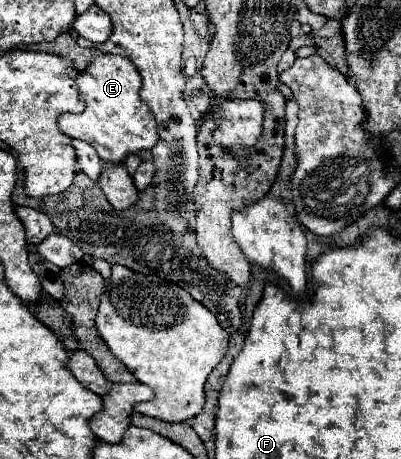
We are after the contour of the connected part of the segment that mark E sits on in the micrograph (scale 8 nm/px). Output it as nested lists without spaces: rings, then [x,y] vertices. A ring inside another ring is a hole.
[[[100,54],[84,72],[80,72],[76,84],[86,102],[86,110],[82,114],[62,114],[58,118],[58,126],[64,134],[92,144],[98,156],[110,164],[124,164],[130,154],[140,154],[140,150],[152,150],[156,146],[160,140],[158,126],[148,104],[140,98],[142,80],[128,58]]]

